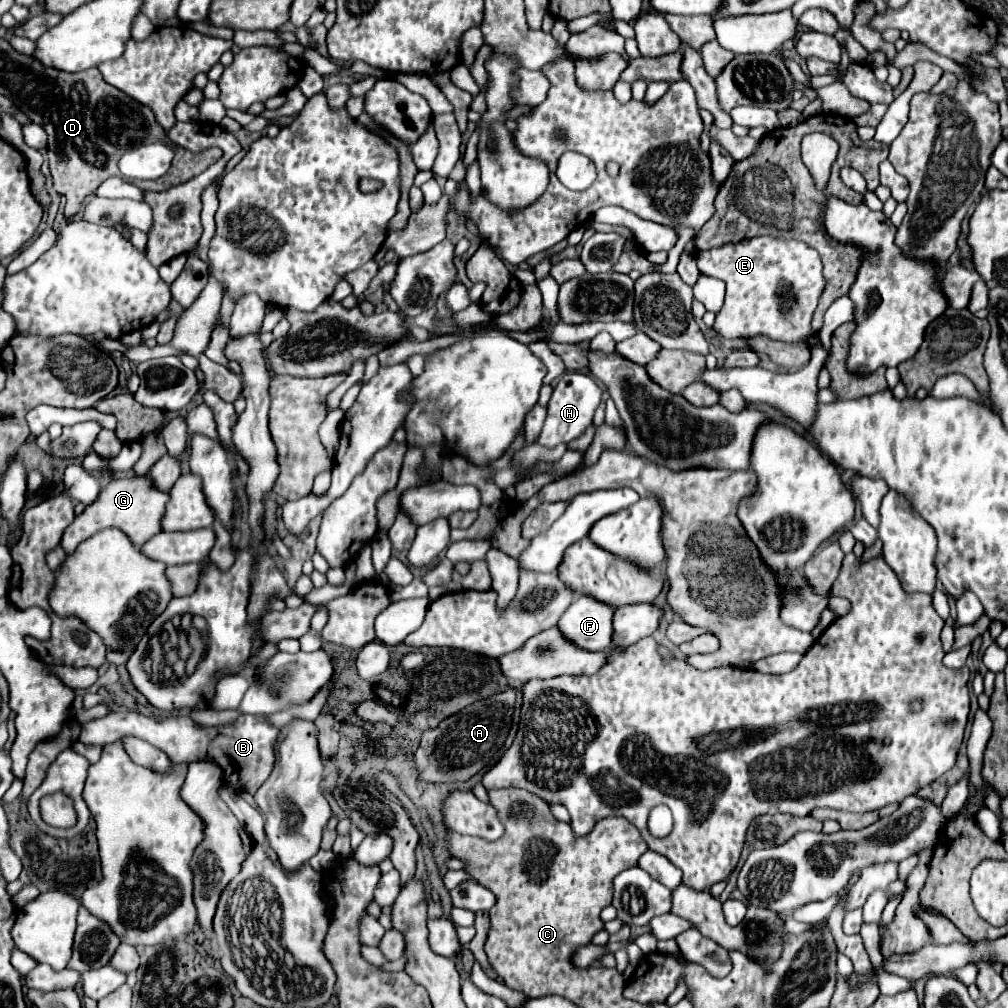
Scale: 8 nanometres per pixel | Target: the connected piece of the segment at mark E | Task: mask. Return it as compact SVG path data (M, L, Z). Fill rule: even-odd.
M752 237L694 256L700 273L726 283L726 301L716 315L714 329L724 339L768 335L782 341L806 339L812 347L818 339L810 331L812 313L824 289L820 255L802 241L782 237Z

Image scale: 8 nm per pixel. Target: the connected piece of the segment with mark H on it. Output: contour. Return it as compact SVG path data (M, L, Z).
M566 371L560 377L560 381L554 387L554 393L548 401L548 417L544 421L544 427L542 427L536 443L552 449L558 443L570 443L572 439L580 437L586 431L586 427L592 423L592 417L594 417L594 411L596 411L600 399L602 399L602 391L590 375L580 373L580 371Z

